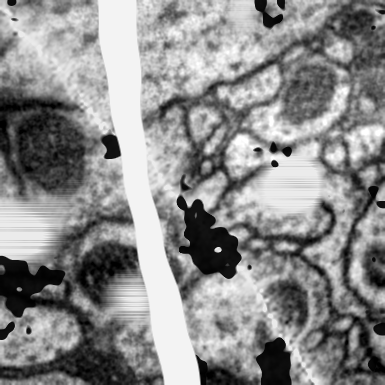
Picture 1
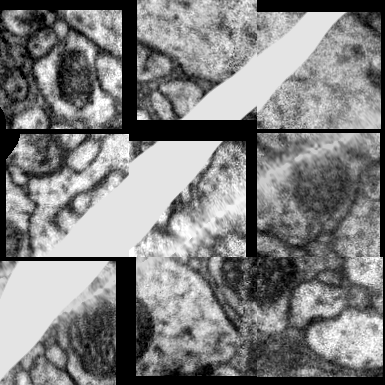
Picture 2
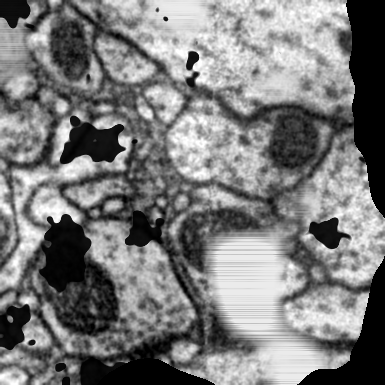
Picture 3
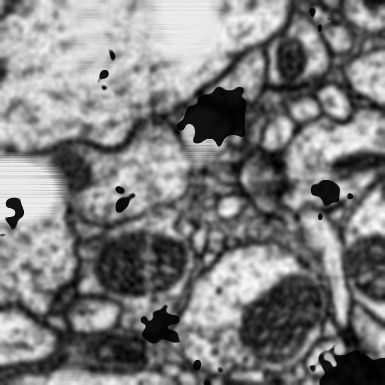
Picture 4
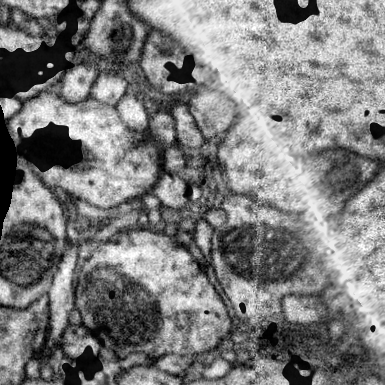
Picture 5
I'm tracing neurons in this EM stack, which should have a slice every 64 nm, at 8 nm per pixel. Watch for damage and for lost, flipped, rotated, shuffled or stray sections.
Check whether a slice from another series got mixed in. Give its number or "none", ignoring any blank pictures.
none

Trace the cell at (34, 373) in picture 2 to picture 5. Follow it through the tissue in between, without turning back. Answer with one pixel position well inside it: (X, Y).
(76, 344)

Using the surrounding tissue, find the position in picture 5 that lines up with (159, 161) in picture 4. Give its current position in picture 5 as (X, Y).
(250, 150)

